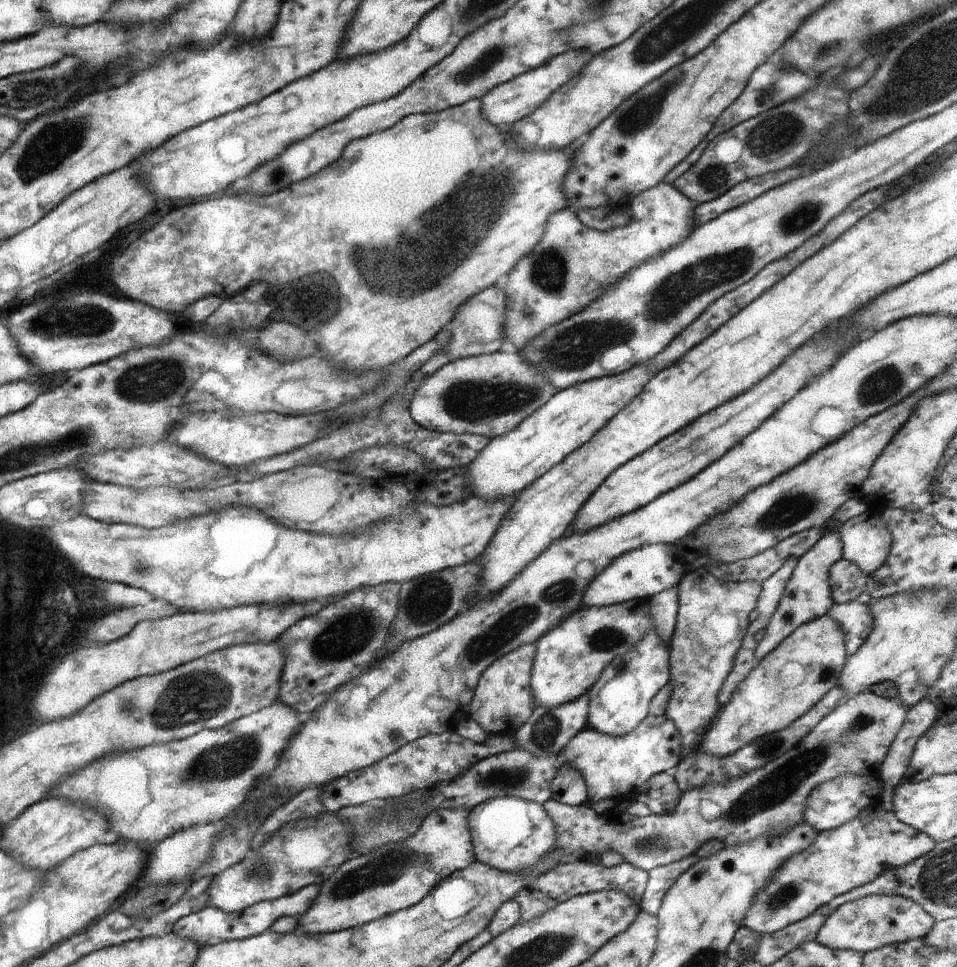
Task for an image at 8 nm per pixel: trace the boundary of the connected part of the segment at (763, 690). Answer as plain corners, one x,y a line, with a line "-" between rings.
830,615
801,624
739,684
728,704
719,709
697,751
725,757
753,740
784,730
838,686
846,659
843,630

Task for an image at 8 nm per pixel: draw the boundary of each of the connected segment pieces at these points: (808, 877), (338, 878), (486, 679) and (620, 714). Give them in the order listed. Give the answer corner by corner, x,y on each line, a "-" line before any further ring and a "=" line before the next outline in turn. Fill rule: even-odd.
879,806
866,807
856,818
831,831
822,831
802,852
785,860
756,893
743,925
758,934
782,930
812,914
820,905
853,888
872,882
884,871
903,867
929,853
936,841
=
439,808
431,812
419,824
418,830
403,841
387,844
385,847
365,855
354,856
341,864
339,869
327,878
321,885
318,896
312,906
301,916
294,933
329,933
344,929
362,927
367,922
378,920
380,917
398,912
424,900
432,892
438,882
422,880
424,876
437,874
452,874
465,869
475,861
473,842
468,826
468,810
455,808
=
535,643
520,645
484,669
474,696
469,702
469,713
488,735
513,735
530,718
537,704
531,689
532,663
=
652,628
631,651
615,656
587,692
588,726
605,735
627,735
648,716
650,701
669,680
669,647

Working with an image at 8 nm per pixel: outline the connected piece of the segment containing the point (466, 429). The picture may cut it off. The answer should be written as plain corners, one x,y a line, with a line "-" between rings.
506,348
472,357
464,357
449,362
431,376
428,375
417,388
410,401
409,415
425,429
443,433
470,433
493,439
513,431
527,416
546,404
559,388
534,366
523,359
518,352

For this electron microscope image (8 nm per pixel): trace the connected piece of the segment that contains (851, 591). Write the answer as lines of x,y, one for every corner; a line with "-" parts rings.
842,557
829,572
831,595
836,604
856,601
865,591
867,576
849,560

